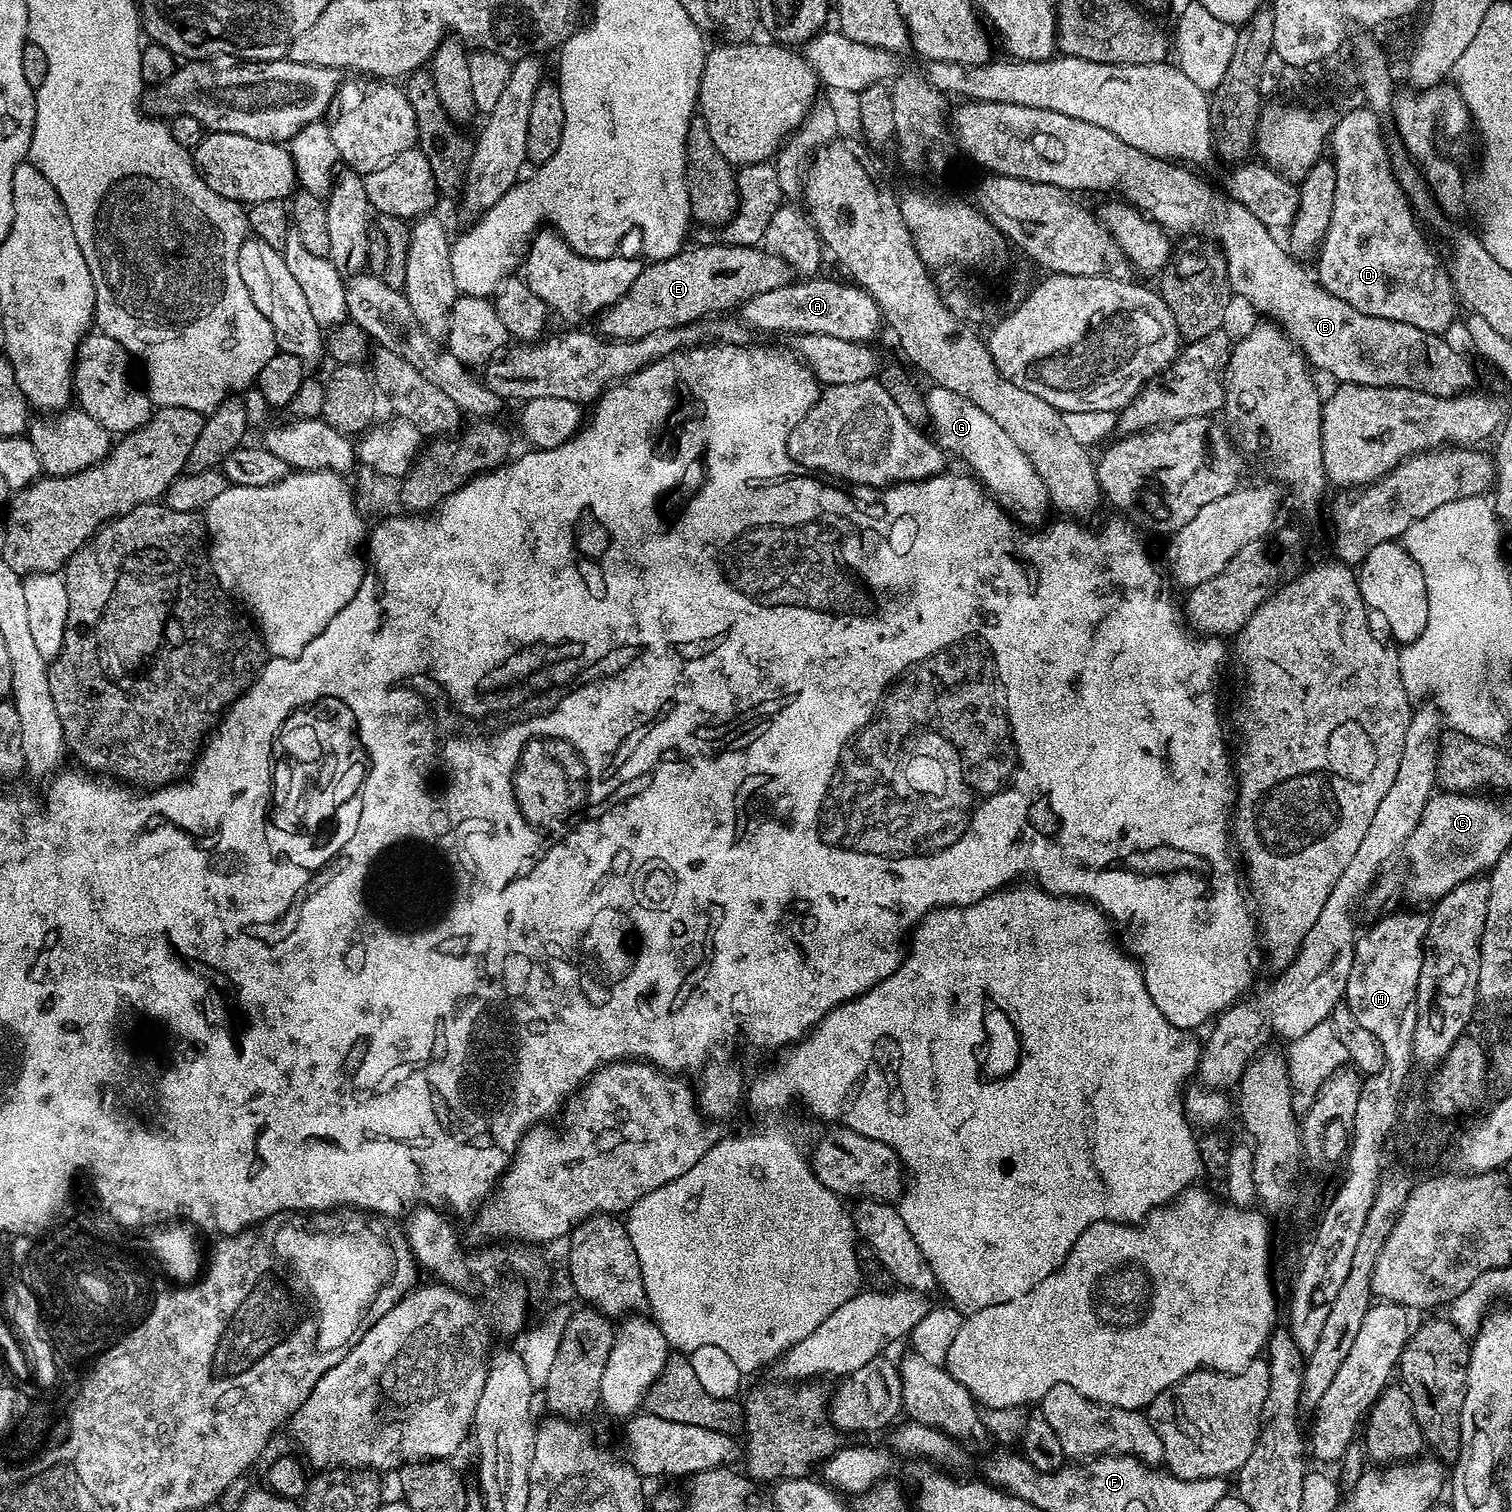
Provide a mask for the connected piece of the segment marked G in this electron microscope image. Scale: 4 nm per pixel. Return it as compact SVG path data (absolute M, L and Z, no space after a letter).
M935 386L929 389L923 397L922 408L926 413L926 420L928 416L932 423L932 432L936 435L935 447L945 453L953 452L954 455L961 456L973 468L971 471L975 479L991 493L1017 524L1043 525L1044 515L1050 512L1048 491L1042 478L1038 478L1038 470L1030 466L1030 458L1026 458L1026 454L1018 450L1010 434L1006 434L1006 430L1002 430L1002 426L998 426L998 422L994 422L994 418L990 418L986 410L978 410L974 402L954 394L954 390Z

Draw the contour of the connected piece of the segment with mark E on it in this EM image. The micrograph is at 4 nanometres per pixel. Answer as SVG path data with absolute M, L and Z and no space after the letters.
M704 244L701 248L685 247L677 256L665 260L654 260L641 267L638 278L634 278L634 286L626 290L626 294L615 304L601 312L598 317L601 337L610 340L637 340L646 338L646 334L656 334L671 328L687 328L695 325L703 316L712 316L715 312L724 312L727 308L739 309L750 298L758 294L766 294L766 290L778 290L782 286L793 283L792 267L774 252L751 244Z

